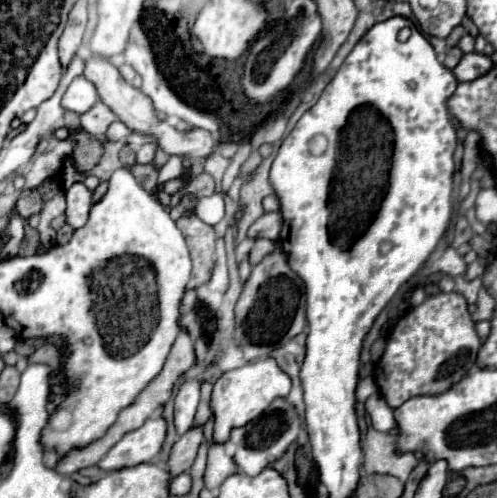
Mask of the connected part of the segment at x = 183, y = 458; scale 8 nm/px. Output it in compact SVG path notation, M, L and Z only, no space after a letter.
M195 427L191 429L189 433L185 433L173 447L171 447L171 453L169 453L169 475L171 479L189 471L189 467L193 465L193 459L197 455L197 449L199 445L203 443L203 433L201 433L201 427Z

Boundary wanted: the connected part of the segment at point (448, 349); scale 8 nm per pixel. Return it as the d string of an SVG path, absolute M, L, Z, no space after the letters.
M437 293L427 297L421 305L411 307L391 329L385 345L385 353L375 367L375 381L381 389L385 401L395 409L397 405L405 403L409 397L415 395L429 395L429 393L443 393L453 383L457 383L477 359L477 351L481 347L481 339L475 333L475 323L467 309L467 301L461 293Z

